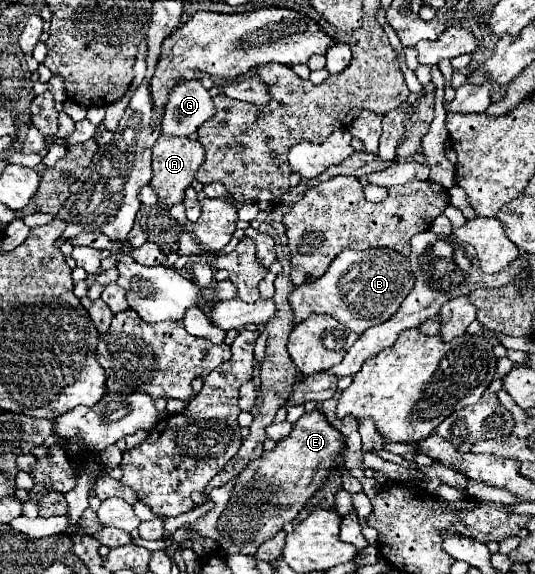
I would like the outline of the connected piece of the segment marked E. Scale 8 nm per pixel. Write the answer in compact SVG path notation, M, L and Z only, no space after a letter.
M319 410L305 412L289 438L281 440L275 450L253 460L237 476L239 484L235 486L227 508L217 520L217 544L221 554L255 556L261 542L267 542L273 538L273 534L277 534L277 530L283 530L283 526L303 510L307 500L321 488L321 484L325 484L343 448L343 434L339 434Z

